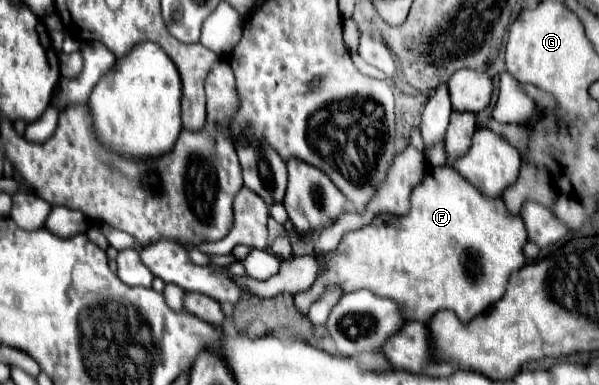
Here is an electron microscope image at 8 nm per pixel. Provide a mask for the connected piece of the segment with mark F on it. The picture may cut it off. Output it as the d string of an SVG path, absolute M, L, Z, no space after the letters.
M450 166L430 168L424 180L410 194L408 214L376 216L368 226L346 232L336 250L318 256L318 264L324 270L320 270L316 282L308 290L294 294L294 306L298 312L308 314L312 302L322 298L330 286L338 286L342 292L366 288L378 298L392 298L400 302L400 310L404 310L404 318L408 320L426 322L434 312L446 308L456 312L460 320L468 322L502 298L510 274L526 264L526 256L522 252L526 238L528 234L524 234L520 214L508 214L500 198L486 198L480 190L476 190L476 186L464 182L464 178L460 178L460 174L456 174Z

